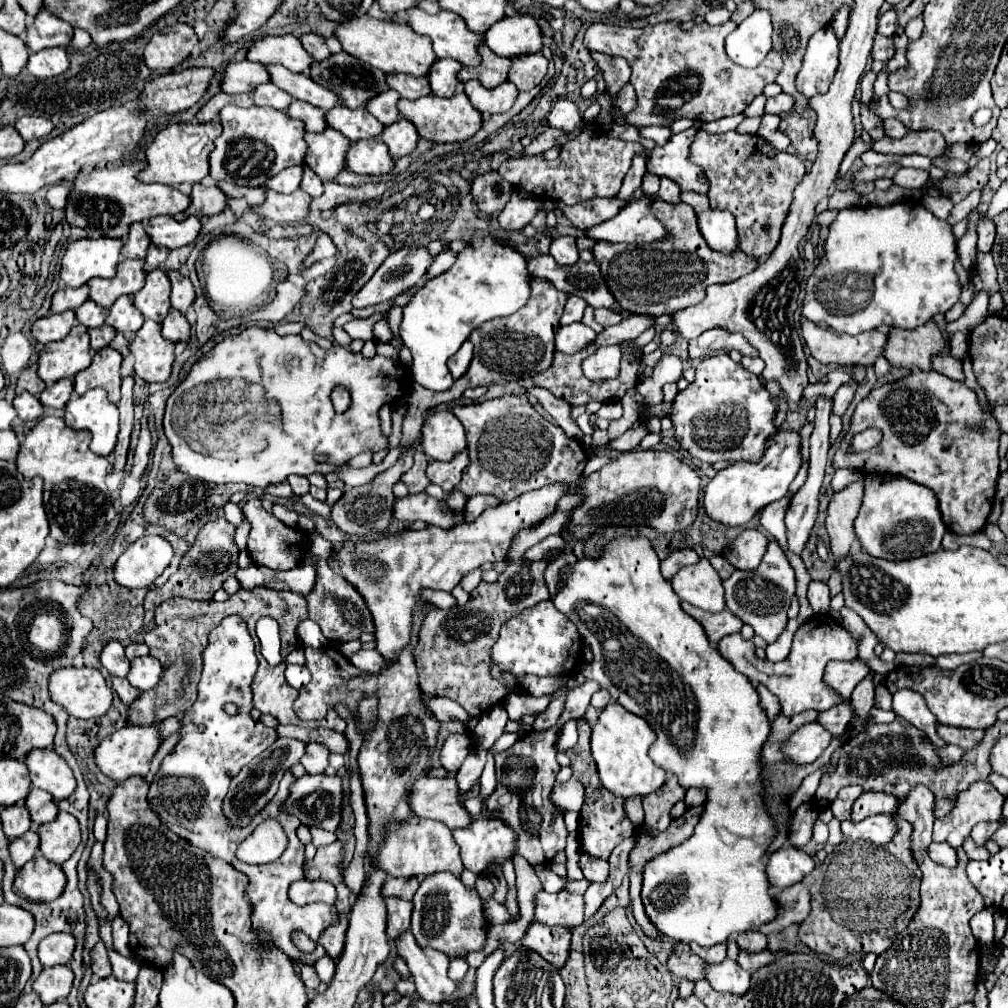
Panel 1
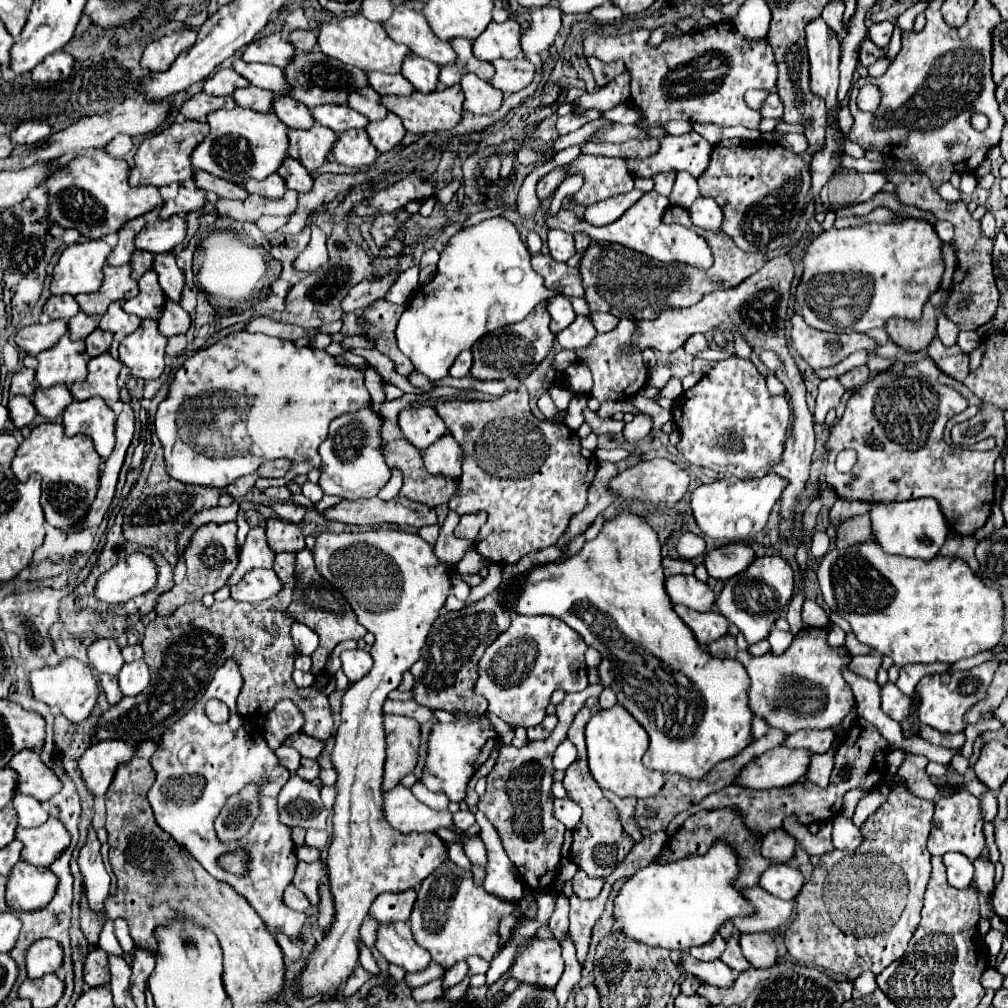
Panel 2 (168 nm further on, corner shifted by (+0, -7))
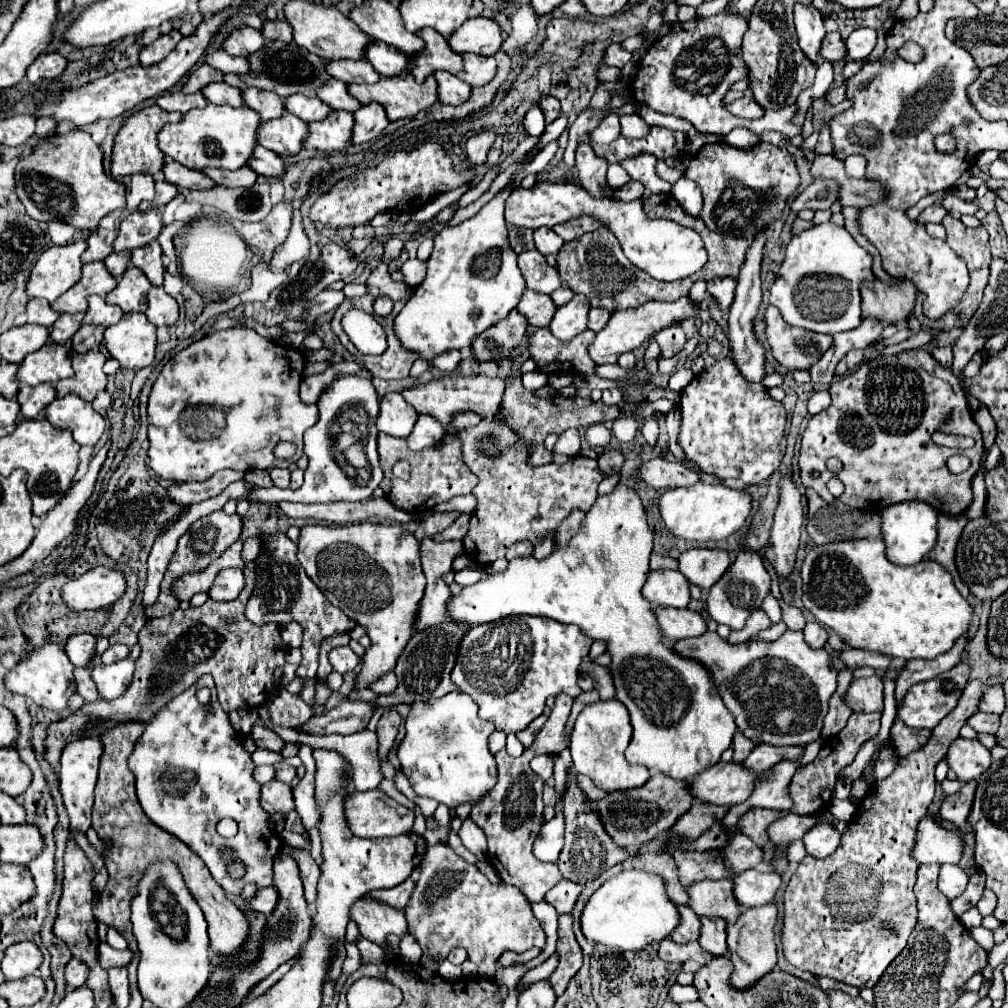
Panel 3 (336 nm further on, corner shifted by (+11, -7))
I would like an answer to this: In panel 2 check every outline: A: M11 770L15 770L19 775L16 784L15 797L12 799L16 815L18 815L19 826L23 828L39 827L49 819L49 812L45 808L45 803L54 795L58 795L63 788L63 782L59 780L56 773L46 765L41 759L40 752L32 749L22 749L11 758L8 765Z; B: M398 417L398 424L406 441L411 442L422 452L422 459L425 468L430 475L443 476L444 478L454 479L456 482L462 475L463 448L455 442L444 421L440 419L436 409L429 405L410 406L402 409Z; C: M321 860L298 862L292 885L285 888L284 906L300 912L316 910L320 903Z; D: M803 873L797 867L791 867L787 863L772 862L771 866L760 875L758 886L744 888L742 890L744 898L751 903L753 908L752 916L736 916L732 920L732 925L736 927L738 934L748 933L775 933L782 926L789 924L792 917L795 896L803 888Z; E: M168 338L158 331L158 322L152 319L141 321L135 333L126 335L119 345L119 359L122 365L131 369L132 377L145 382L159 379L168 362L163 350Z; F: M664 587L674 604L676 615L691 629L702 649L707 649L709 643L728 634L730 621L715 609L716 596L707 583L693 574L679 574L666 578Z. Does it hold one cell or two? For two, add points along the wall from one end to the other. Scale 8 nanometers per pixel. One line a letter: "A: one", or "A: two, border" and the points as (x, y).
A: two, border (18, 793), (30, 794), (44, 803)
B: two, border (449, 434), (447, 433), (436, 439), (422, 452)
C: two, border (292, 885), (294, 884), (303, 892), (312, 908)
D: two, border (758, 886), (760, 885), (768, 893), (779, 898), (793, 900)
E: one
F: two, border (674, 604), (682, 604), (703, 612), (714, 609)

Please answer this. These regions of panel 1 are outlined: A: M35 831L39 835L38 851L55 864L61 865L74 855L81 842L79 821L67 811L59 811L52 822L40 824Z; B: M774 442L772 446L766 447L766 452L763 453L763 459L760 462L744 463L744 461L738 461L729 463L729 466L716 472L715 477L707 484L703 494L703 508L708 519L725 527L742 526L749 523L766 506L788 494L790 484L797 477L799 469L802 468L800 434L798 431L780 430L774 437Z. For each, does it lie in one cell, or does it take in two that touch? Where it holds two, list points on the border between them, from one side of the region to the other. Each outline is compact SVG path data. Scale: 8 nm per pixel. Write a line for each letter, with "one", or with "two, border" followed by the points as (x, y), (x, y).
A: one
B: one

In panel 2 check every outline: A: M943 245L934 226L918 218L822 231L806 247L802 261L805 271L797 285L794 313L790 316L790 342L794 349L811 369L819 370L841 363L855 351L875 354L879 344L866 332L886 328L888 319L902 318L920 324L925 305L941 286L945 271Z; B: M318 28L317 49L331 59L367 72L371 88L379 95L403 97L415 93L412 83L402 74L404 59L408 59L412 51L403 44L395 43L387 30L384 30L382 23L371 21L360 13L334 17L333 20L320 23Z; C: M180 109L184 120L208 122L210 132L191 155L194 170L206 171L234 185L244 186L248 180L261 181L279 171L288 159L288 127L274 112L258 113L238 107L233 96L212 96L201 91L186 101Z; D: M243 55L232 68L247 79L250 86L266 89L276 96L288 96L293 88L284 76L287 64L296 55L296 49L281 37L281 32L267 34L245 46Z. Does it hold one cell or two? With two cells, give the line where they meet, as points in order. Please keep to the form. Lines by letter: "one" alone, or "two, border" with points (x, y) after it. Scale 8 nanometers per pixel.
A: two, border (793, 313), (798, 314), (810, 326), (819, 330), (832, 333), (853, 331), (865, 334)
B: two, border (368, 74), (371, 71), (401, 74)
C: two, border (237, 106), (230, 109), (218, 108), (213, 110), (205, 118), (206, 121)
D: two, border (239, 58), (247, 62), (270, 63), (283, 70)

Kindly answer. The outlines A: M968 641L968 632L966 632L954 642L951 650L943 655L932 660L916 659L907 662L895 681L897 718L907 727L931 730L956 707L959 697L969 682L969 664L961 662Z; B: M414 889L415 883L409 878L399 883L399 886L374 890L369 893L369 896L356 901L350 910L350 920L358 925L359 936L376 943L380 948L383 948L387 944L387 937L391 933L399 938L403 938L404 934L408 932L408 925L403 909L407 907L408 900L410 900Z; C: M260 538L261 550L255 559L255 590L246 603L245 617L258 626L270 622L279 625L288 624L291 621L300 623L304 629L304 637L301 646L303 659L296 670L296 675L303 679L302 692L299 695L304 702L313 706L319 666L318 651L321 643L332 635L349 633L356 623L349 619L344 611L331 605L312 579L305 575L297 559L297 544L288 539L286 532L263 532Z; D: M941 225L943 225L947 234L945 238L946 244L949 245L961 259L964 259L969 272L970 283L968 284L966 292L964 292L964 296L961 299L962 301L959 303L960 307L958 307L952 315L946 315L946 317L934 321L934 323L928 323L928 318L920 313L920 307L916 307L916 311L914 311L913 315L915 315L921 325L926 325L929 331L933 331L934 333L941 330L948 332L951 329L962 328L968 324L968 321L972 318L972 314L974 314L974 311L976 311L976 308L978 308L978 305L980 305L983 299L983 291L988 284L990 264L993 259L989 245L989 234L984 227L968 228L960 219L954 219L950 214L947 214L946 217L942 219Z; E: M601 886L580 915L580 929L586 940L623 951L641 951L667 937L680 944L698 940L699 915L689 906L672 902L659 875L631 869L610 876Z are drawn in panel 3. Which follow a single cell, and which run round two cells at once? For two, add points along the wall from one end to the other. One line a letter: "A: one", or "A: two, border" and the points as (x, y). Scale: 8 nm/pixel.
A: two, border (960, 662), (932, 678), (916, 682), (905, 692), (898, 703)
B: two, border (368, 897), (385, 902), (402, 910)
C: one
D: one
E: two, border (676, 904), (679, 920), (672, 930), (671, 936)

